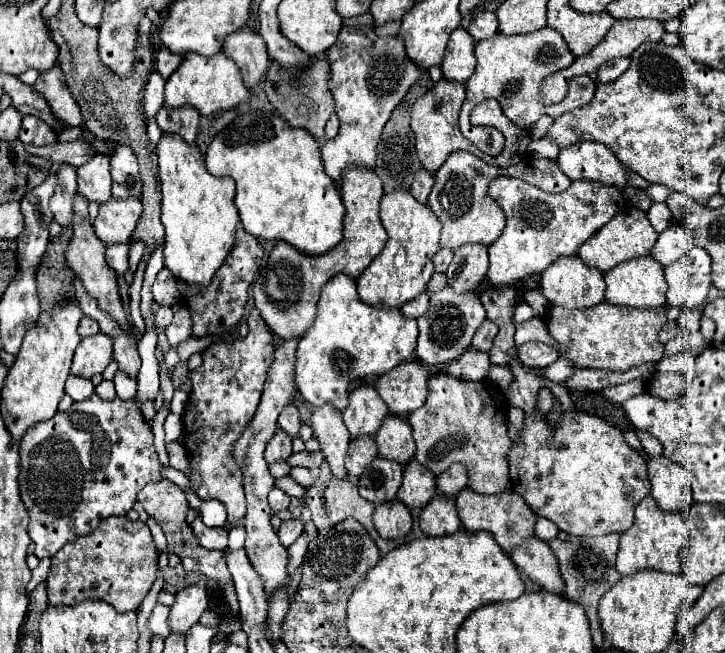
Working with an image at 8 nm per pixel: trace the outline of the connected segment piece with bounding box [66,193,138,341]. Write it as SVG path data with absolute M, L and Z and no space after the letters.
M76 193L74 195L74 205L72 205L72 211L74 211L74 221L72 221L72 239L68 243L68 249L66 249L66 259L68 259L68 265L70 269L74 271L74 275L82 281L84 289L92 295L92 299L96 299L96 303L100 305L100 309L106 313L106 315L112 315L112 319L116 319L120 323L120 327L128 333L130 339L138 341L138 337L134 335L134 329L132 325L128 323L126 319L126 313L124 313L124 307L122 307L122 299L120 299L120 293L118 293L118 275L116 271L112 271L106 263L106 243L100 243L100 239L96 237L94 233L94 227L90 225L90 219L88 219L88 199L84 199L84 195Z

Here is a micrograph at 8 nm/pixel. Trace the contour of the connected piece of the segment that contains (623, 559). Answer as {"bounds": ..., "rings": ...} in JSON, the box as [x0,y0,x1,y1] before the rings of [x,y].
{"bounds":[616,495,688,575],"rings":[[[646,495],[634,507],[634,523],[620,535],[616,569],[620,575],[630,575],[638,569],[658,569],[666,573],[680,573],[680,549],[688,543],[688,523],[682,513],[662,511],[652,495]]]}

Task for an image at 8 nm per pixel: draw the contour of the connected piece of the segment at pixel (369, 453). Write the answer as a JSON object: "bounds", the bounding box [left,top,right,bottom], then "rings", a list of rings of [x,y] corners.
{"bounds":[346,435,378,479],"rings":[[[364,435],[364,439],[352,439],[348,445],[348,455],[346,455],[348,473],[358,479],[376,455],[378,455],[378,447],[372,435]]]}

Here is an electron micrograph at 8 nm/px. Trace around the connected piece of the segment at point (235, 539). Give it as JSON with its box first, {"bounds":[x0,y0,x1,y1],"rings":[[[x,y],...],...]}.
{"bounds":[228,525,246,549],"rings":[[[236,525],[230,529],[230,543],[228,549],[242,549],[244,547],[244,539],[246,539],[246,531],[242,525]]]}

